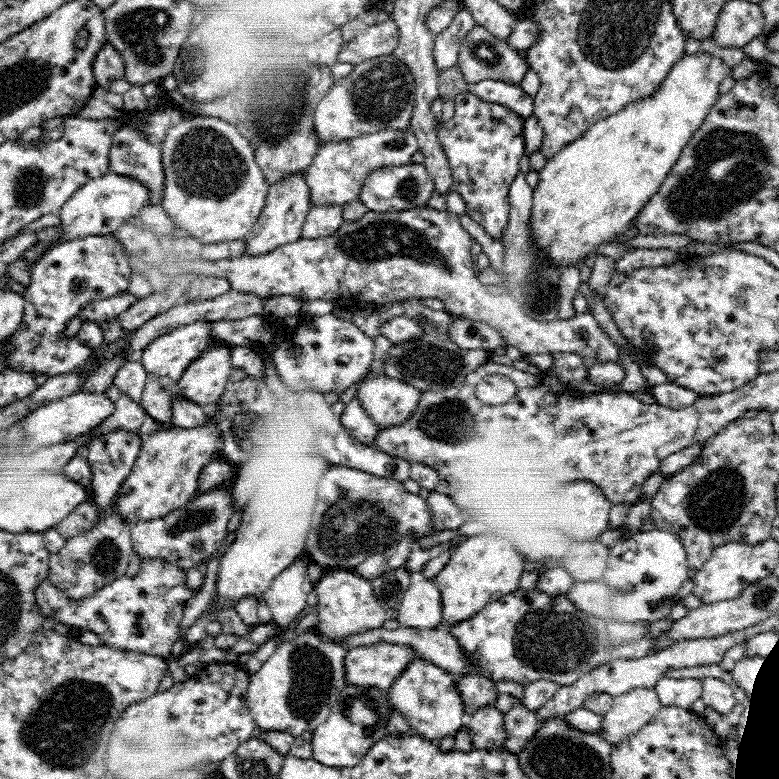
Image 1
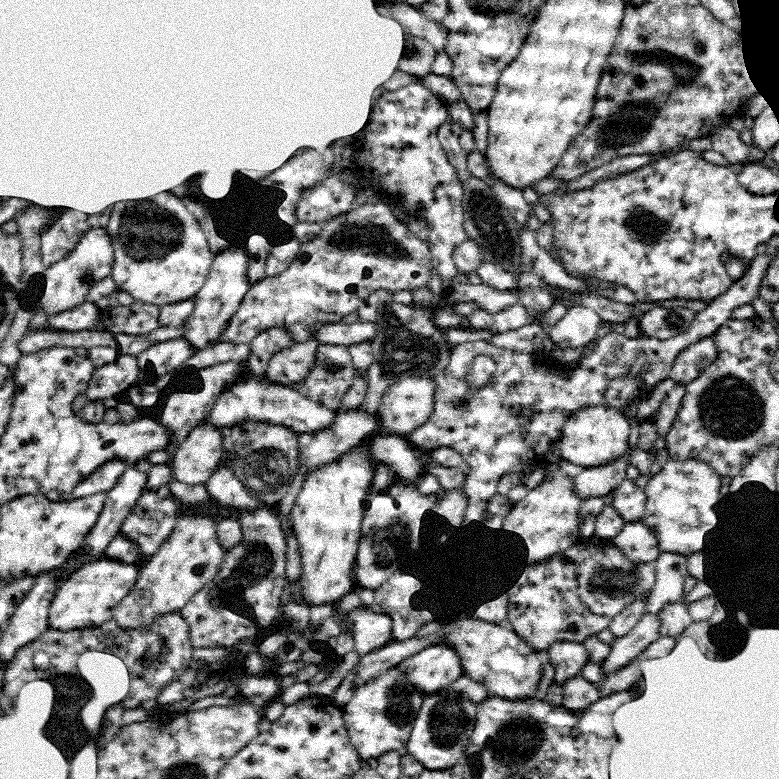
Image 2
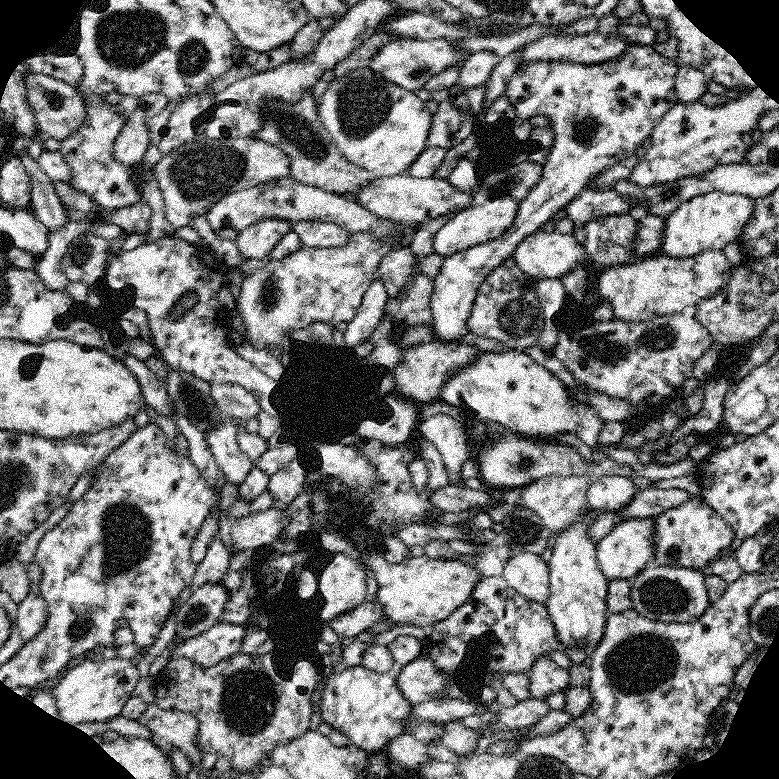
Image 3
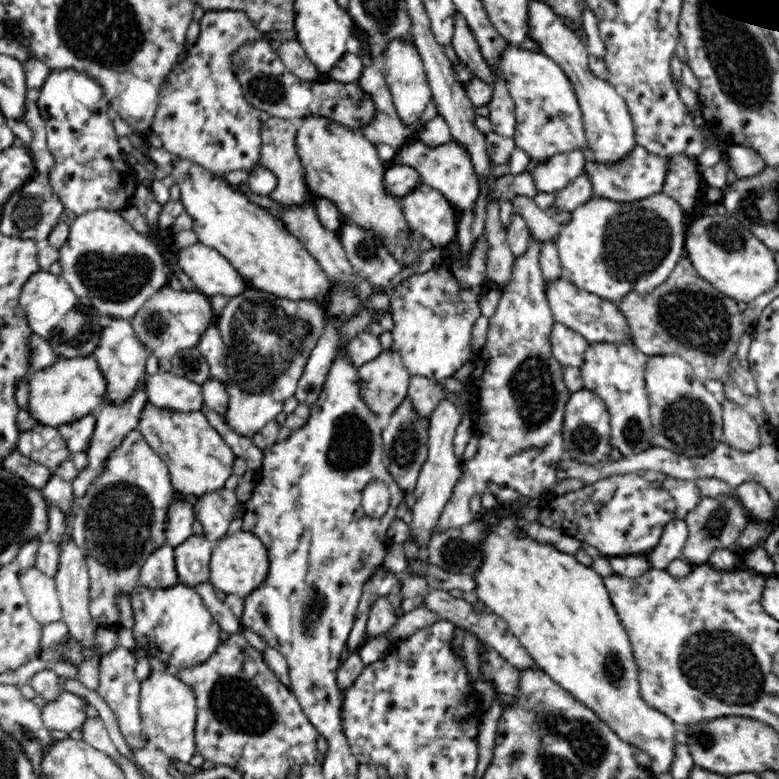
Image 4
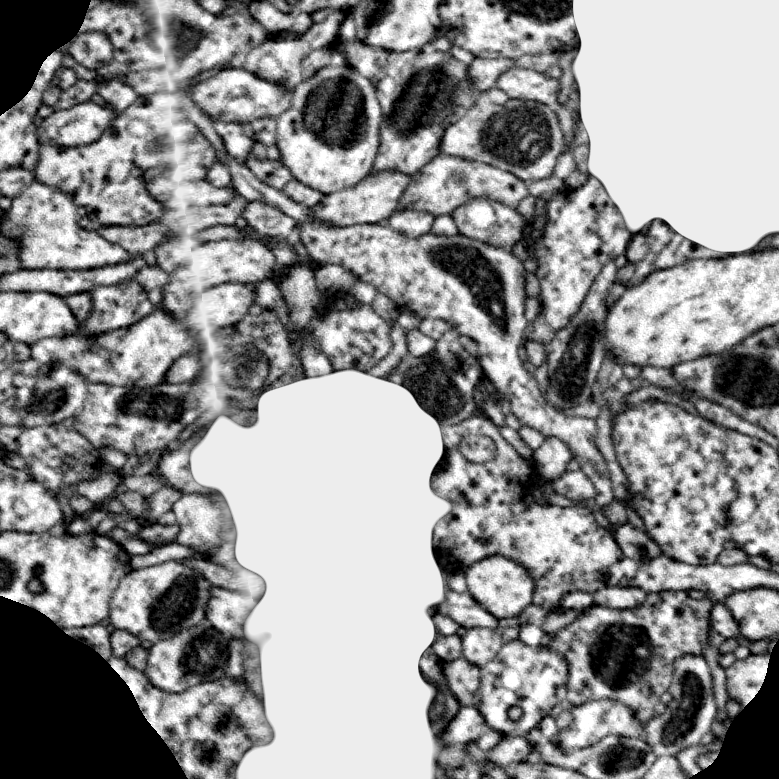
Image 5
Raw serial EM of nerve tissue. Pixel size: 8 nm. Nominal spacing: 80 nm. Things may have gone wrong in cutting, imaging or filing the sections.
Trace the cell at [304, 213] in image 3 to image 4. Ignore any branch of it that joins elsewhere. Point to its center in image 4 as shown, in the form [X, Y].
[615, 373]

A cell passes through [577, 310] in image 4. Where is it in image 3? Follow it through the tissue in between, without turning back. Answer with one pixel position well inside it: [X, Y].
[406, 200]

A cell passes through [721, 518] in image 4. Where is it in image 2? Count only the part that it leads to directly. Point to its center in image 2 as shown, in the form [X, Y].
[413, 55]

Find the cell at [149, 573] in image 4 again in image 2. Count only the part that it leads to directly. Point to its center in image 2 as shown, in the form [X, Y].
[639, 542]

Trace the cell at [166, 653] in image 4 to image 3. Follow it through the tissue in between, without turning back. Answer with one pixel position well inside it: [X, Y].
[367, 709]

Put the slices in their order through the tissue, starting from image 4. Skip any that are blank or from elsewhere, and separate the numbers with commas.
4, 1, 5, 2, 3

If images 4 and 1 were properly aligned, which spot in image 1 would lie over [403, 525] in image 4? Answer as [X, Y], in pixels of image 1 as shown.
[521, 357]

